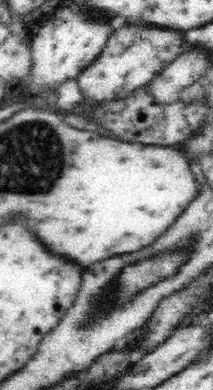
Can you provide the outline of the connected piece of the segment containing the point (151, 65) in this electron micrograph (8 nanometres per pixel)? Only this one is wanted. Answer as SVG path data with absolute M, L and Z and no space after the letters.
M151 27L117 28L97 59L81 71L75 82L88 103L99 105L125 100L136 90L148 87L151 79L183 51L179 31Z

